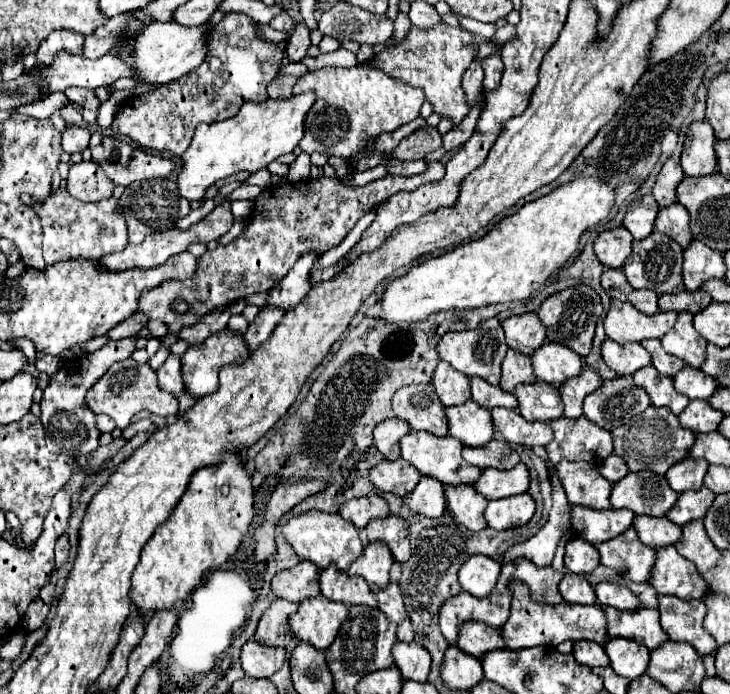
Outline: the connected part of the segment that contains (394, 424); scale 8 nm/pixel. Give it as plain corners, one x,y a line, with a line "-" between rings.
400,418
384,420
380,426
374,428
374,446
384,454
386,460
400,458
400,438
410,432
410,426
404,424

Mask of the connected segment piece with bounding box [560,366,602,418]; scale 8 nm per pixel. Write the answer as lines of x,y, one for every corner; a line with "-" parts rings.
584,366
582,374
576,378
570,378
562,382
560,394
564,402
564,418
578,418
582,414
582,402
588,394
592,394
596,388
600,388
602,378
588,366

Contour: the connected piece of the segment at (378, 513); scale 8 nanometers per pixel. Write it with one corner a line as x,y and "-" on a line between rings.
368,494
362,498
352,498
344,502
338,514
344,520
350,520
356,528
364,528
372,518
388,516
388,502
380,494

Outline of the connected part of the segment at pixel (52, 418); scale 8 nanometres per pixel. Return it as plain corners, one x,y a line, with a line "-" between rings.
126,338
118,342
108,342
104,348
78,356
74,362
62,364
62,368
50,378
50,386
44,390
44,398
40,402
42,406
42,424
46,432
46,446
54,454
68,454
68,456
84,456
94,452
100,444
100,430
96,428
96,414
86,406
84,396
90,390
90,386
104,376
104,372
116,362
126,360
136,350
136,338

